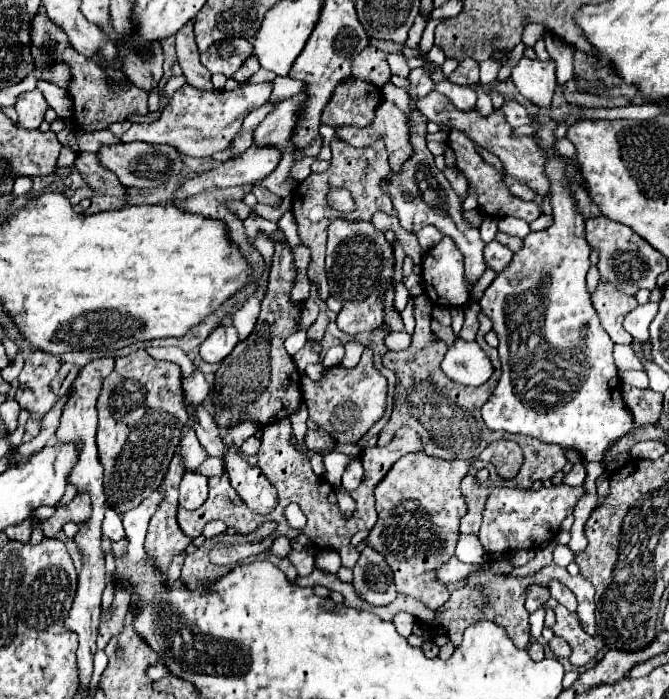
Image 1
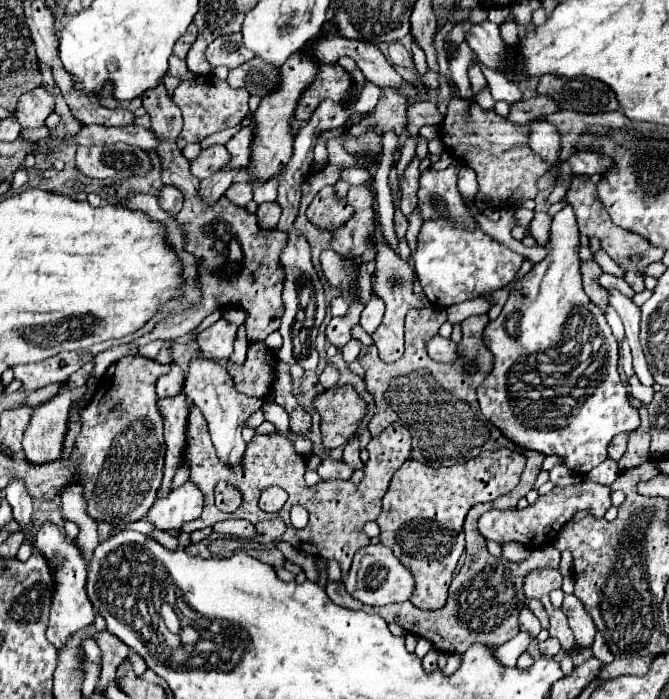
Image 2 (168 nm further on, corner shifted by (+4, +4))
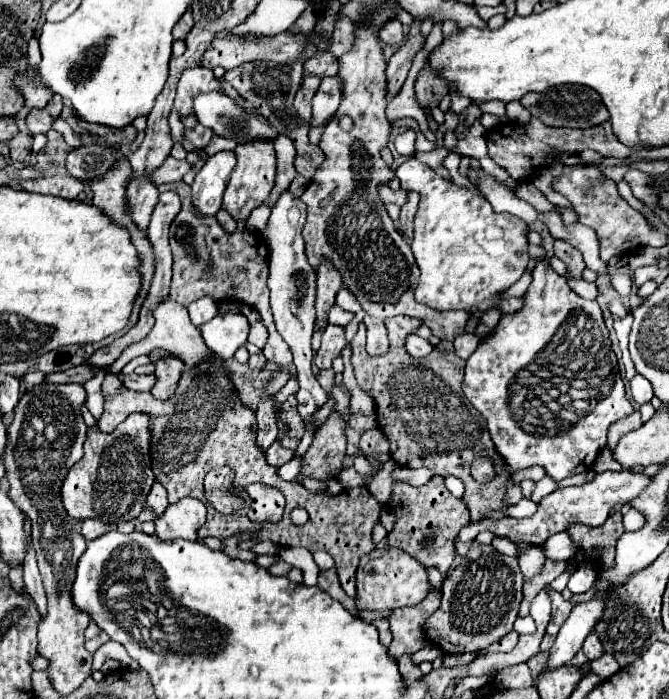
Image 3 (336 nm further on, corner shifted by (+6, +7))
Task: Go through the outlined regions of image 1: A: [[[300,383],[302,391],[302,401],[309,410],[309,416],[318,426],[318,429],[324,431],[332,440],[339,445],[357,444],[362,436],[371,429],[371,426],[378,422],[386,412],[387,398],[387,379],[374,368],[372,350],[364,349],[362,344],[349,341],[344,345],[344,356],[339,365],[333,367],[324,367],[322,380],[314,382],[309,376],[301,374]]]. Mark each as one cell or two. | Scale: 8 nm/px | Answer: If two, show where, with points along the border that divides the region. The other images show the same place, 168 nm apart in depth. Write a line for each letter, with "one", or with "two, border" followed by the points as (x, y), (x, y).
A: two, border (364, 349), (353, 367), (345, 368), (338, 365)

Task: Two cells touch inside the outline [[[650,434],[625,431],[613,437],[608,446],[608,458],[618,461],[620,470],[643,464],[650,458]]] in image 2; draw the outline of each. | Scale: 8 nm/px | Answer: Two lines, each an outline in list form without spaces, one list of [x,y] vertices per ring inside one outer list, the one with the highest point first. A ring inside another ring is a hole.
[[[625,431],[613,437],[610,446],[608,446],[609,459],[612,458],[612,460],[619,461],[619,459],[623,457],[623,453],[626,452],[627,449],[629,435],[631,435],[631,431]]]
[[[631,431],[626,452],[623,453],[623,457],[618,461],[620,470],[633,468],[634,466],[643,464],[643,461],[649,460],[650,442],[650,434]]]

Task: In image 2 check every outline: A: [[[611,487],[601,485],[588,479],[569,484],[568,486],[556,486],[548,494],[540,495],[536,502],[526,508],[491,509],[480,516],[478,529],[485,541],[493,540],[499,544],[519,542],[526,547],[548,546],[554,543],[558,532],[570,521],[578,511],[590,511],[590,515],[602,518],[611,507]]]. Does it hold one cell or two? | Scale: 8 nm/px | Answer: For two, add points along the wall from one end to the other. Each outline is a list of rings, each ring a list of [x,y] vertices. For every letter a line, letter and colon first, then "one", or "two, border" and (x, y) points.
A: one

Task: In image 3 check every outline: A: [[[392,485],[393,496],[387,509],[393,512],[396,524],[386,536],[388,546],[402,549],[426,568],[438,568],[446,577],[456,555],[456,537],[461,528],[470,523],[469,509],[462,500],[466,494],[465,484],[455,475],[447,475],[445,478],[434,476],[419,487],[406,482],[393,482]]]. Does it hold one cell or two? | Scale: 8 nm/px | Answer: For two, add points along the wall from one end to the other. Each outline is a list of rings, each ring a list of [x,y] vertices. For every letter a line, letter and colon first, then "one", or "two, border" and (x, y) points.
A: two, border (445, 478), (444, 486), (453, 495), (461, 499)

